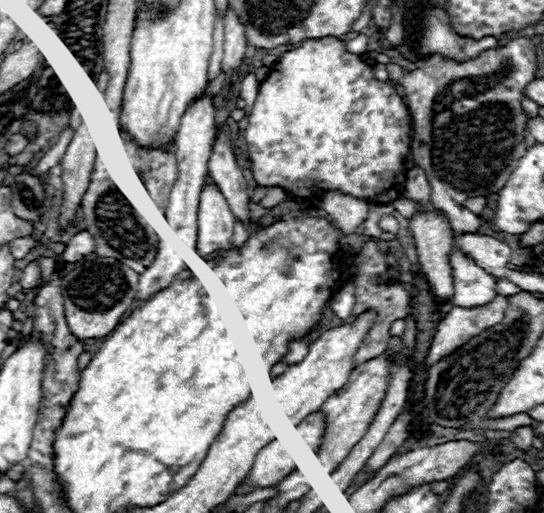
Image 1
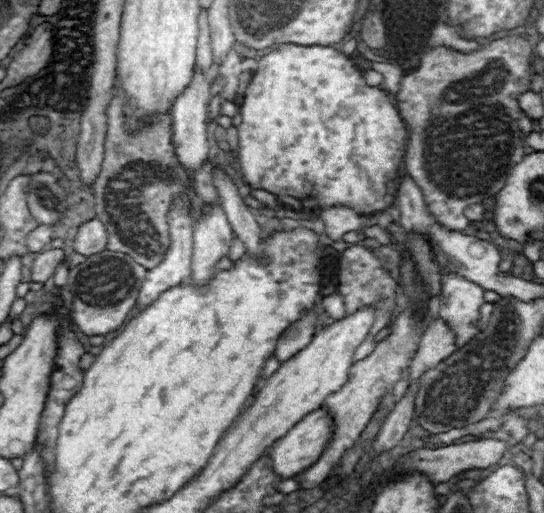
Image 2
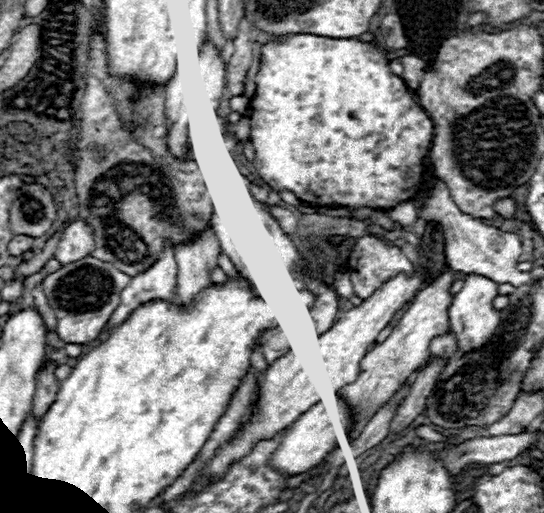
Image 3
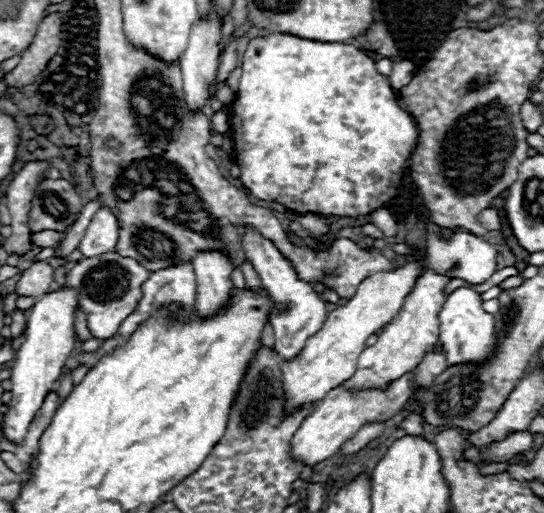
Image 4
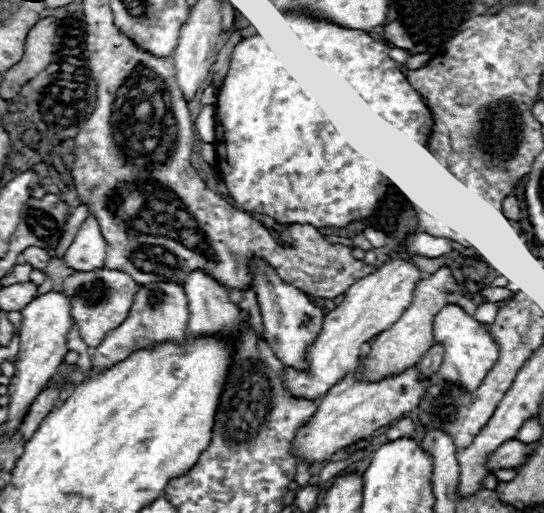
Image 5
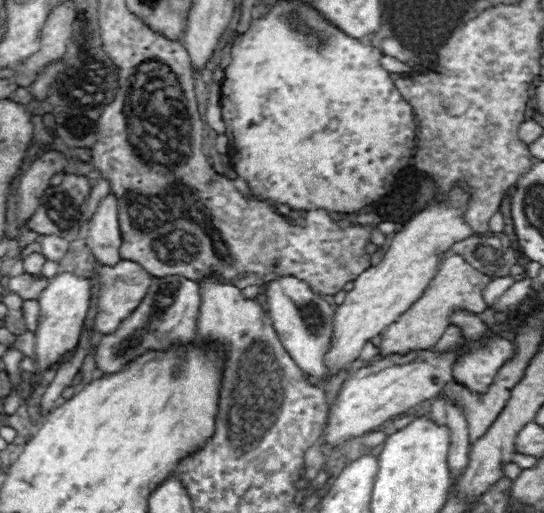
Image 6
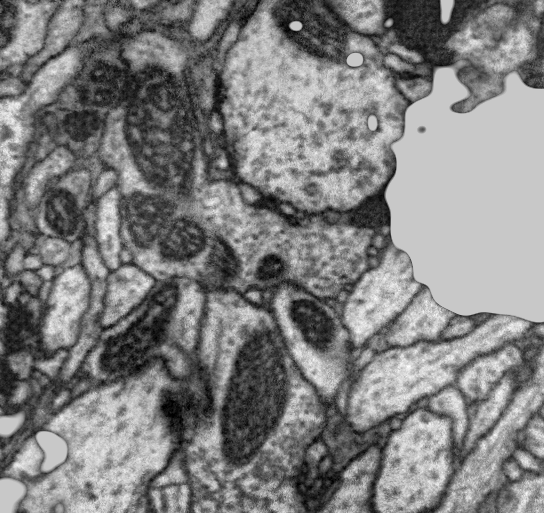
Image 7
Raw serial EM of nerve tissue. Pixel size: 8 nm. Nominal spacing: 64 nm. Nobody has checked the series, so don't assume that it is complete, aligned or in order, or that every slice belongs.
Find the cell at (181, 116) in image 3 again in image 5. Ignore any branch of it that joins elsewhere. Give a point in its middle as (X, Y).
(194, 56)

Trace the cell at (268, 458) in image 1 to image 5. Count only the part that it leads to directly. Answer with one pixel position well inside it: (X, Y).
(350, 411)

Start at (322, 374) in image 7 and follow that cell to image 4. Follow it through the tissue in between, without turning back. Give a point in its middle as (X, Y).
(303, 313)

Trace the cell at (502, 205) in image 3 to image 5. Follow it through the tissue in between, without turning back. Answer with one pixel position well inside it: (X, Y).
(511, 210)

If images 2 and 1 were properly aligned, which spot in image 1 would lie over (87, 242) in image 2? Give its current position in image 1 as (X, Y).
(77, 248)

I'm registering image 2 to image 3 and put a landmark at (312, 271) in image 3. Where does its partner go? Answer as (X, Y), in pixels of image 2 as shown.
(296, 277)

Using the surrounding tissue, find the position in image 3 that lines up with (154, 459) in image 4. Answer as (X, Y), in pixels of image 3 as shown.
(136, 465)

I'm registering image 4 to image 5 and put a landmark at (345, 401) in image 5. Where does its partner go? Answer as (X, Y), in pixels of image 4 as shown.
(353, 394)

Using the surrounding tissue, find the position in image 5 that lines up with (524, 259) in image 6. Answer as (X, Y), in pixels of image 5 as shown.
(537, 247)

